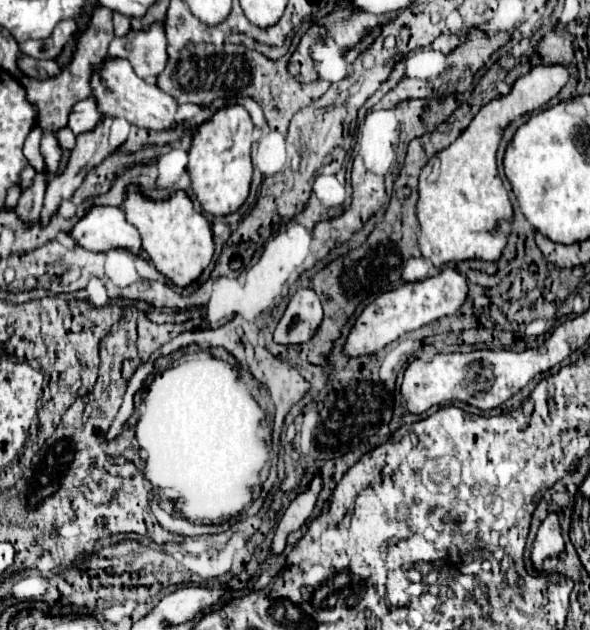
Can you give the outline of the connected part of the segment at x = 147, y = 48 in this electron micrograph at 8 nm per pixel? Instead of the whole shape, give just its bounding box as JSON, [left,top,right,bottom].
[110,23,168,83]

